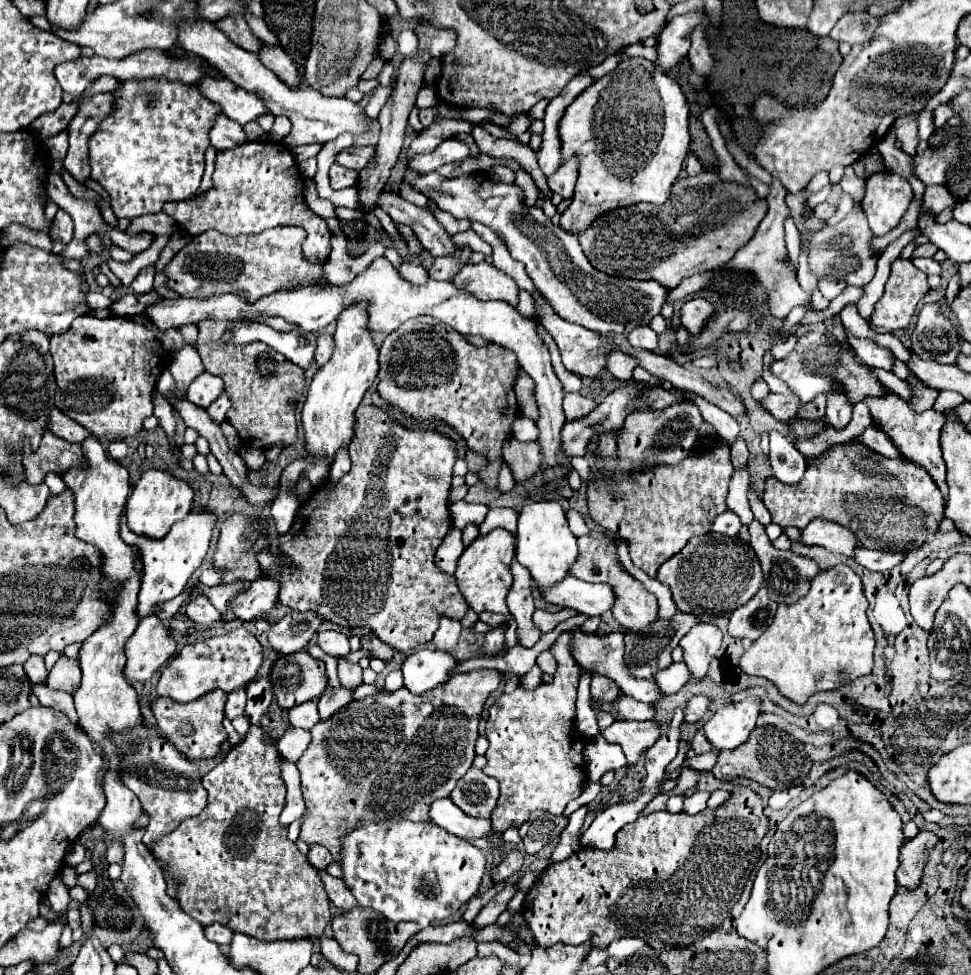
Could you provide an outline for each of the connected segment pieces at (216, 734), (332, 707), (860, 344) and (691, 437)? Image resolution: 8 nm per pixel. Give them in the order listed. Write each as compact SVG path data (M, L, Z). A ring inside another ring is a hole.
M211 690L203 698L197 698L187 704L173 702L171 698L157 698L151 702L153 716L157 720L159 730L163 736L187 758L197 760L197 758L215 758L221 742L227 738L227 732L223 728L223 706L227 702L227 694L223 690Z
M325 688L325 692L321 694L319 700L319 718L331 718L331 714L335 714L339 708L347 706L353 700L351 690L341 688L341 690L333 690L333 688Z
M847 334L847 338L849 338L851 346L857 350L857 354L863 358L865 364L891 370L891 366L893 366L893 354L887 348L881 348L875 342L865 340L865 338L855 338L851 334Z
M677 402L667 410L637 410L627 416L619 436L619 458L625 472L655 464L679 464L697 442L697 428L703 416L695 402Z

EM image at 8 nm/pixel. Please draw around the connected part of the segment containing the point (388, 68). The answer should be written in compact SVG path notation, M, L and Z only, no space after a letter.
M387 60L385 62L385 66L383 66L383 70L379 72L379 76L377 76L377 82L379 82L379 88L381 86L391 86L393 84L393 64L391 64L391 60Z

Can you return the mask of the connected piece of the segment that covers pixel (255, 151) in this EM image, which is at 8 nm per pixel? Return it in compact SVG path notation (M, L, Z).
M245 140L239 146L233 146L229 150L219 150L217 160L215 160L215 172L213 172L213 186L205 192L199 194L197 198L189 198L183 202L167 202L163 206L163 212L169 214L179 228L185 228L189 234L197 236L207 230L217 230L227 236L239 236L239 234L259 234L267 228L275 226L303 226L309 230L309 258L327 258L329 256L329 228L325 220L321 220L317 214L309 210L309 206L303 200L303 182L299 178L299 168L297 162L291 154L291 150L283 144L277 142L249 142Z

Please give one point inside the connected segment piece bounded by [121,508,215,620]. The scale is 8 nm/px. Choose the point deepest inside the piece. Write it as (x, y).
(169, 562)

